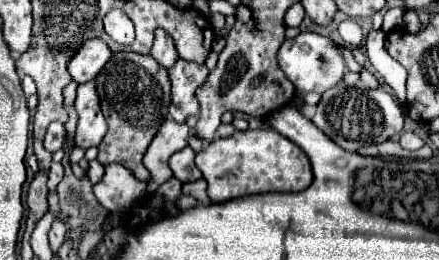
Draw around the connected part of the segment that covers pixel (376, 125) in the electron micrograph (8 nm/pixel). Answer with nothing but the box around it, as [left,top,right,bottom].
[313,82,403,152]

